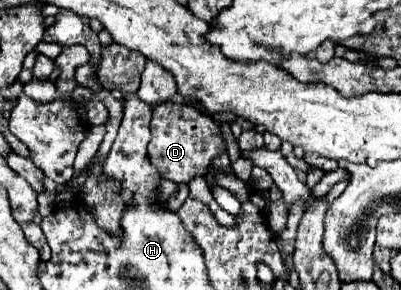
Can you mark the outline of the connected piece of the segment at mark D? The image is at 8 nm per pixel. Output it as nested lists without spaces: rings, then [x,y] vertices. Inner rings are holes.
[[[162,102],[152,108],[152,140],[148,144],[148,156],[160,170],[162,178],[172,182],[188,182],[198,174],[208,174],[212,158],[224,152],[224,140],[220,136],[220,124],[210,116],[200,114],[192,106]]]

